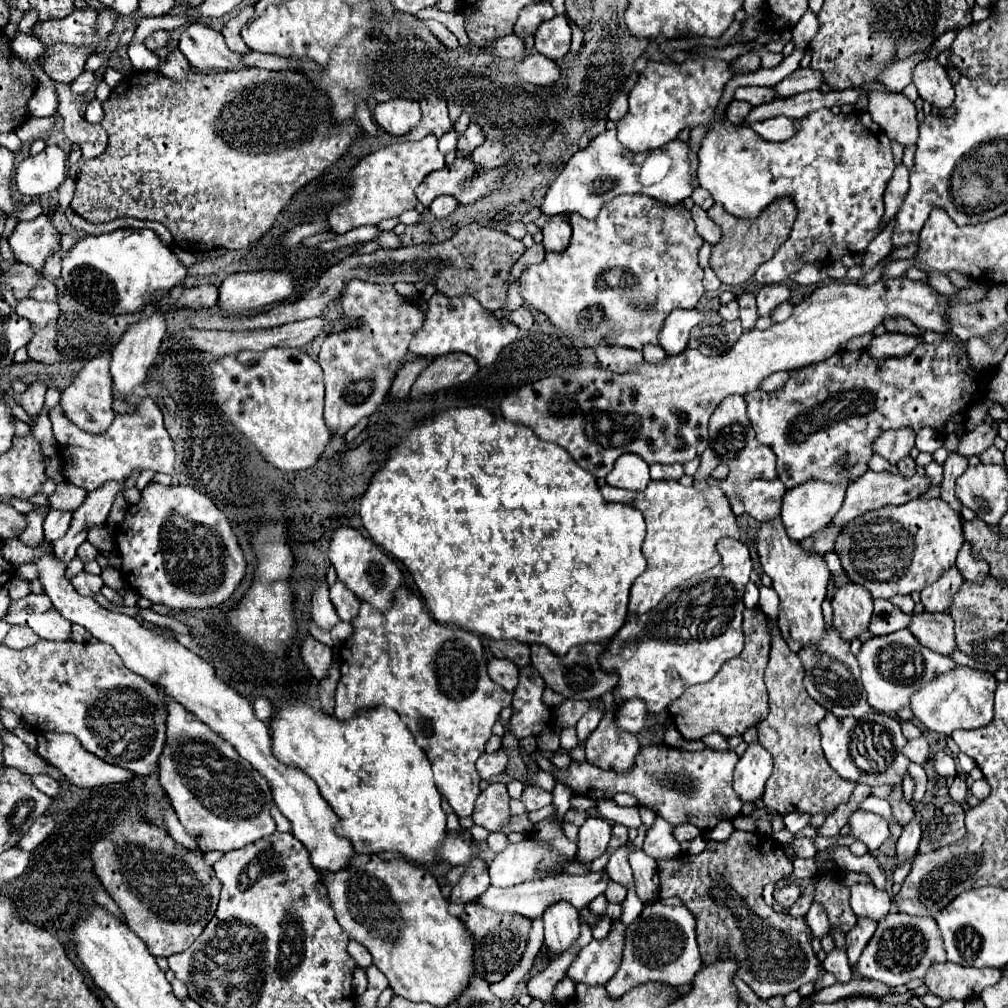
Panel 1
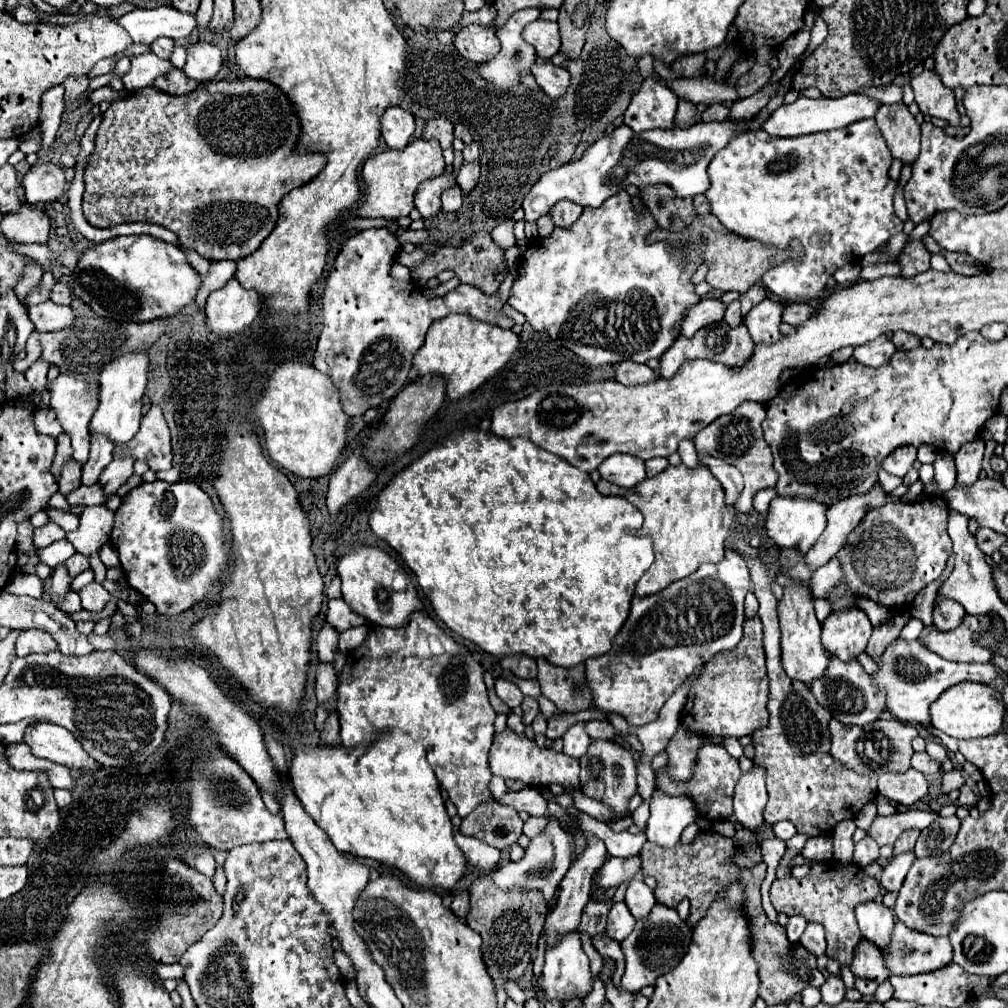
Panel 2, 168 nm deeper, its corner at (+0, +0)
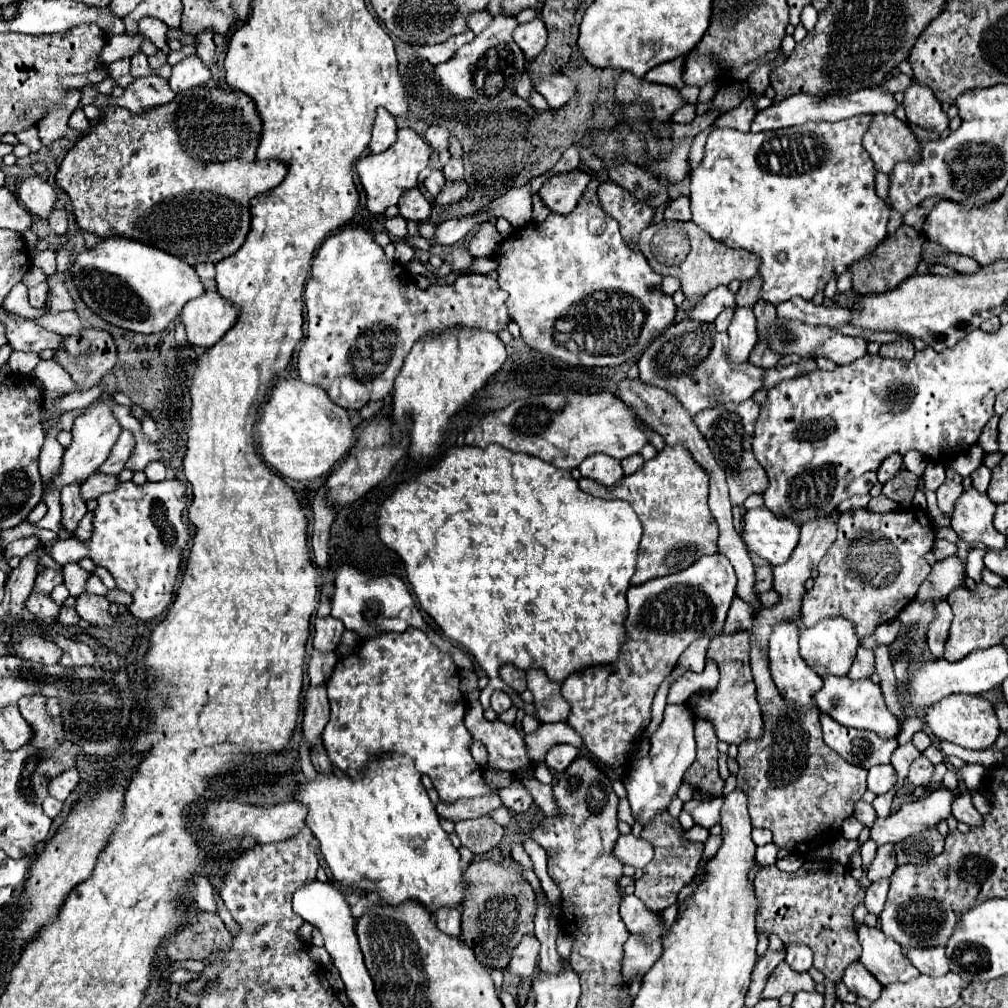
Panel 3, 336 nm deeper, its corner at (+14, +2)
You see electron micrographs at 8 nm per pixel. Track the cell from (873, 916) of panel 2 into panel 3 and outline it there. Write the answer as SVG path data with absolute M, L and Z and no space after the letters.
M866 925L858 927L858 939L862 945L860 963L876 977L880 985L890 985L896 981L910 981L918 977L918 969L910 965L902 947L886 937L878 927L870 929Z

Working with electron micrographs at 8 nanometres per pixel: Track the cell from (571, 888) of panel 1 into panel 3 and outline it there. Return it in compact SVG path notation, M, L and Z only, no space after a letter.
M628 833L628 835L620 835L614 855L624 865L632 865L636 869L642 869L654 857L654 847L648 841L644 841L642 837L634 837L632 833Z

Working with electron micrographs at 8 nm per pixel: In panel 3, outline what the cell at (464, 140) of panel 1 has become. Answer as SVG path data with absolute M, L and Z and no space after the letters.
M452 157L452 159L450 159L450 163L444 167L444 177L446 177L446 181L464 181L462 159Z

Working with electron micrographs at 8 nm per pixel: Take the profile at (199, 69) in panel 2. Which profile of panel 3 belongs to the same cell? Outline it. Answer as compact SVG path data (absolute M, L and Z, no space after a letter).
M190 55L172 67L170 89L174 93L182 93L192 87L204 87L204 85L208 85L210 79L212 79L210 69L204 67L204 63L200 61L198 55Z

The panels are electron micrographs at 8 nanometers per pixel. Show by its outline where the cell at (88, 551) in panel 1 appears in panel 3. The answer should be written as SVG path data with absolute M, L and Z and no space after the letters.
M44 569L42 573L38 573L36 583L34 583L34 593L42 593L42 595L50 595L52 589L56 585L62 583L62 575L56 573L54 569Z

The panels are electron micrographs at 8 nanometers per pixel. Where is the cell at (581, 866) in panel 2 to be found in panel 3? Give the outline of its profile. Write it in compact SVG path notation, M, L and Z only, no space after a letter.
M528 935L520 941L520 945L514 949L514 953L510 955L510 963L506 967L506 971L510 971L512 975L518 977L532 977L536 973L536 965L538 965L538 951L540 951L540 943L536 937Z

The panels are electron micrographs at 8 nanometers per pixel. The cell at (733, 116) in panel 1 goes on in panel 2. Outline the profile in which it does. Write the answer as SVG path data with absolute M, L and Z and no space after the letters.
M714 103L710 105L704 115L702 115L702 121L726 121L730 117L730 107L728 105L720 105L720 103Z

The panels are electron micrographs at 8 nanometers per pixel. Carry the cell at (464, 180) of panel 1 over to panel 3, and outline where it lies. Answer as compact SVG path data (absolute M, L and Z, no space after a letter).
M418 187L408 189L400 201L398 201L398 209L400 209L400 217L404 217L406 221L416 221L416 223L424 223L430 217L432 205L424 199L422 191Z

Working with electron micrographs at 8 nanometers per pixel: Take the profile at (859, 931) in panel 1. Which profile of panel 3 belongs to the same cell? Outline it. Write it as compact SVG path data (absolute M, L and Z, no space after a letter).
M860 961L848 965L842 981L848 987L848 991L852 991L858 997L866 997L868 1001L876 1001L882 993L882 985L878 985L878 981L860 965Z

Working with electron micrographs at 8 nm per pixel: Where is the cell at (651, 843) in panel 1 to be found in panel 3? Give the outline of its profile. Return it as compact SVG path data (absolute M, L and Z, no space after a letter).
M666 705L664 721L660 729L650 739L650 753L646 759L636 759L630 763L628 773L622 777L622 783L632 805L632 815L646 825L656 813L666 811L672 797L678 793L684 771L696 757L694 743L694 715L688 705Z

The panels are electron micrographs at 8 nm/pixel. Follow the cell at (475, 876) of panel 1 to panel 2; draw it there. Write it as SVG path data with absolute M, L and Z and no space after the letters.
M458 891L458 893L454 893L452 903L450 903L450 909L452 909L458 917L466 917L466 913L468 913L468 891Z

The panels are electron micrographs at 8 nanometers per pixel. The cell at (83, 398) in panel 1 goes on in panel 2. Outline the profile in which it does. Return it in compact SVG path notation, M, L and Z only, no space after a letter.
M92 435L90 459L82 467L82 485L94 485L98 481L102 469L112 461L112 449L114 443L108 443L108 439L104 439L102 435Z

